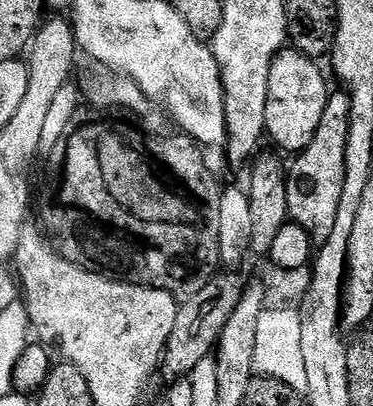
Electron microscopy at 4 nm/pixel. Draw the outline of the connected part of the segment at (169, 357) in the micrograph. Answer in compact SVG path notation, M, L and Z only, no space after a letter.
M219 273L208 285L204 285L204 289L200 289L200 293L189 296L179 306L176 325L172 325L172 337L168 337L166 352L162 354L161 378L164 377L167 381L185 379L193 373L200 361L215 354L224 327L235 312L247 286L247 280L242 280L238 275Z

